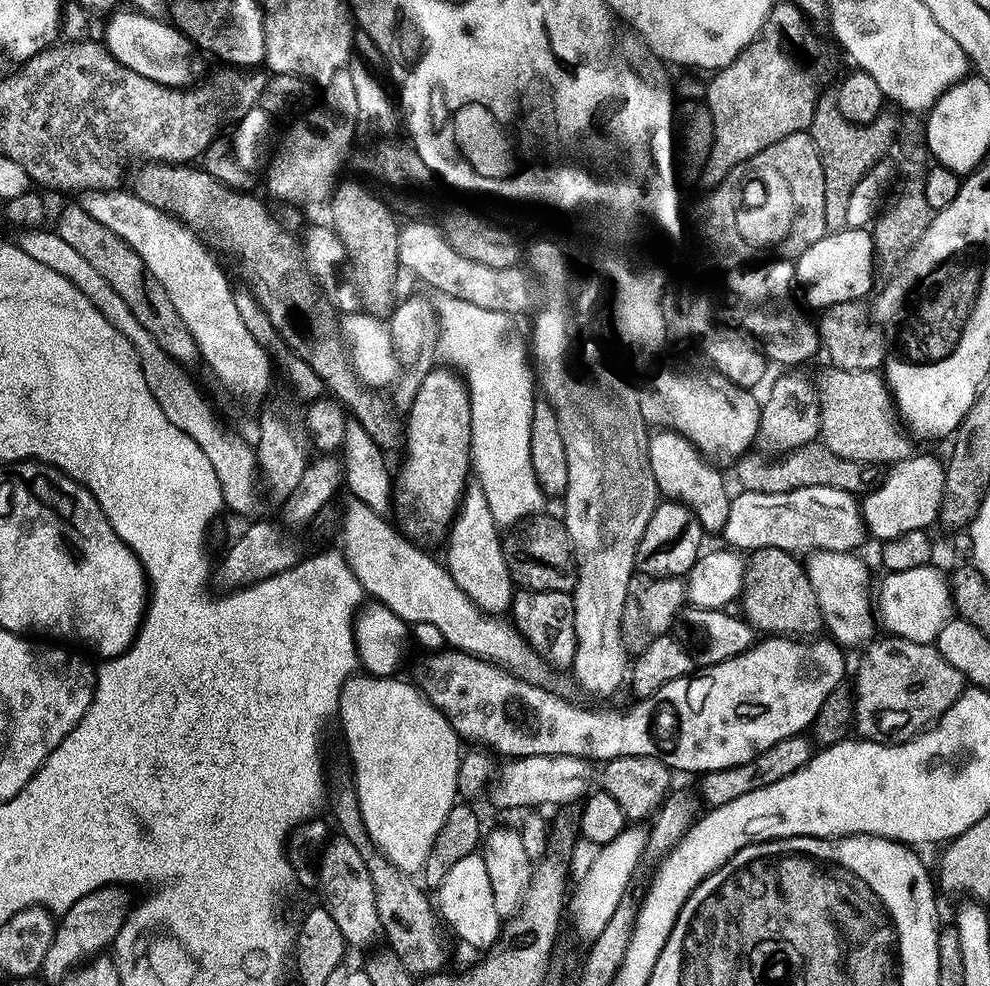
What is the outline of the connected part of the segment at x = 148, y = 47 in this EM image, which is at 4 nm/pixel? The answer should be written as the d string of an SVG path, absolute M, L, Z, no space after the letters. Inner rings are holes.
M139 10L118 11L113 11L108 16L108 25L104 28L104 36L102 35L104 47L110 50L114 58L118 58L118 62L134 70L134 74L142 74L142 78L150 78L159 84L169 84L172 88L187 85L193 79L194 45L177 30L175 24L167 19L159 20L159 15Z

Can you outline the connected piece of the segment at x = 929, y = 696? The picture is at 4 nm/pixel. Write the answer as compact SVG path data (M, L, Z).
M882 636L873 639L862 651L863 654L856 666L854 682L852 681L853 727L861 739L876 743L904 743L917 736L938 720L942 713L953 705L953 702L964 692L964 676L946 662L933 644L910 642L900 637Z

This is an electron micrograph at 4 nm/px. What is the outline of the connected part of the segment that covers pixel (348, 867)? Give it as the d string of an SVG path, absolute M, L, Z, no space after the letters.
M339 834L329 839L320 853L319 884L324 895L323 907L327 908L330 918L338 922L338 930L342 930L342 938L349 949L368 948L376 939L381 939L378 902L374 902L374 882L370 878L370 870L366 870L362 854L354 850L354 842Z

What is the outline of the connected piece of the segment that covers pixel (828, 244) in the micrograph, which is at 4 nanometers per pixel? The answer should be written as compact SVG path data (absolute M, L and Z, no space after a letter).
M855 226L838 228L829 231L818 242L814 242L814 246L807 248L802 253L802 260L804 260L804 270L802 266L802 272L808 275L808 284L812 287L817 302L822 307L828 308L827 310L832 310L839 305L871 297L872 287L876 284L876 258L878 260L876 242L869 229L867 232L866 229L855 228Z

